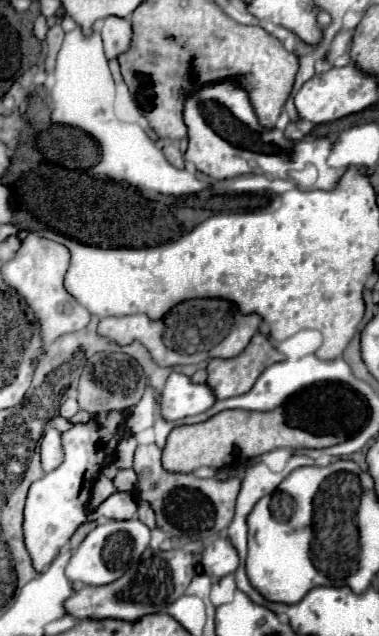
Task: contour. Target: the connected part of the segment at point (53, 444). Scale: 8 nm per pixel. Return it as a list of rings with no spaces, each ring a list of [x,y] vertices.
[[[47,426],[45,434],[41,438],[41,464],[43,470],[55,470],[57,466],[61,466],[61,458],[63,458],[63,450],[61,450],[61,434],[53,428]]]

